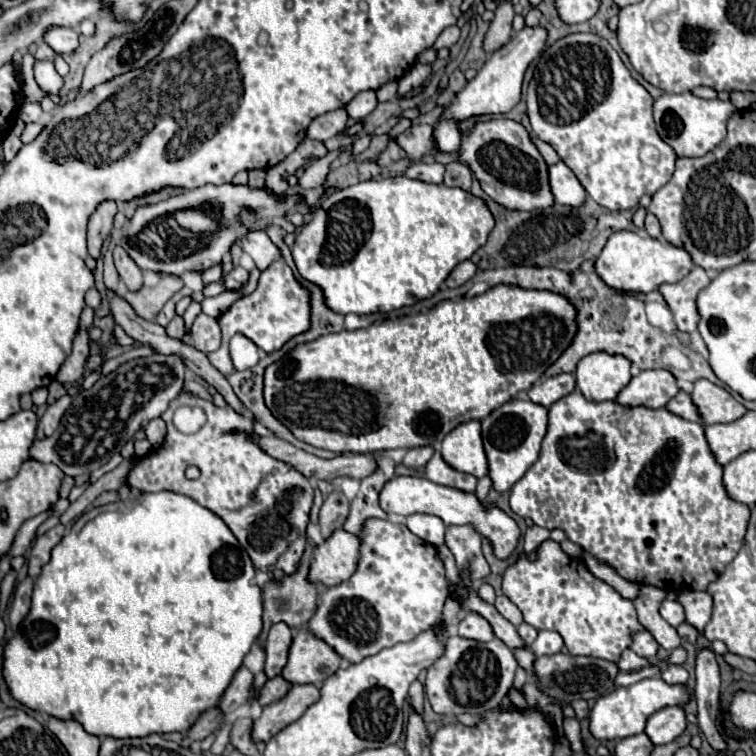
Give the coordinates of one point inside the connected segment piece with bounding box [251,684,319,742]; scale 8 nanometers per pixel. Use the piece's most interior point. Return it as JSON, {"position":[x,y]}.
{"position":[276,716]}

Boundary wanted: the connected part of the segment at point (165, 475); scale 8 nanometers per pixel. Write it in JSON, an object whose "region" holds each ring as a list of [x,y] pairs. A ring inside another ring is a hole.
{"region":[[[179,394],[161,418],[167,424],[165,442],[147,456],[137,458],[127,478],[131,488],[137,488],[139,492],[179,492],[209,508],[229,526],[239,544],[247,550],[255,568],[263,572],[273,572],[279,558],[283,558],[291,542],[297,540],[297,556],[293,552],[293,566],[297,568],[305,548],[305,528],[309,524],[309,508],[313,504],[313,486],[293,466],[271,458],[251,440],[255,418],[237,414],[231,406],[217,408],[213,402],[191,394]],[[191,404],[205,410],[207,422],[195,434],[181,434],[173,426],[173,412],[179,406]],[[189,466],[197,466],[201,470],[197,480],[187,480],[185,470]]]}

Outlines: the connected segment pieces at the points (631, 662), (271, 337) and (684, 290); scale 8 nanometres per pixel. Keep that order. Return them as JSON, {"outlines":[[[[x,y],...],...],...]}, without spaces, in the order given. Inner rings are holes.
{"outlines":[[[[627,648],[623,654],[621,654],[621,658],[619,658],[619,662],[617,662],[617,666],[623,670],[623,672],[633,672],[633,670],[641,670],[643,666],[647,666],[649,664],[649,660],[647,658],[641,658],[641,656],[637,656],[631,648]]],[[[283,260],[273,262],[273,266],[267,266],[261,272],[255,292],[251,296],[245,296],[245,298],[239,298],[237,302],[233,302],[219,316],[219,324],[221,324],[221,330],[223,330],[221,348],[207,354],[207,358],[221,374],[227,376],[235,370],[233,362],[229,358],[229,340],[231,340],[231,336],[241,332],[247,338],[251,338],[265,352],[279,350],[289,338],[293,338],[295,334],[301,334],[309,328],[309,294],[303,286],[299,286],[299,282],[293,278],[291,268]]],[[[695,266],[683,280],[679,280],[675,284],[661,284],[659,286],[659,292],[667,300],[681,332],[695,332],[697,330],[699,314],[697,314],[695,300],[697,300],[699,290],[705,288],[709,282],[711,282],[709,274],[703,268]]]]}

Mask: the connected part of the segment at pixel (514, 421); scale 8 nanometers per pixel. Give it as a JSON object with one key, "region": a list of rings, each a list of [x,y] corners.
{"region":[[[513,400],[505,402],[489,414],[489,418],[481,420],[481,436],[489,464],[489,478],[497,492],[507,492],[511,486],[531,468],[531,464],[539,458],[541,440],[547,432],[547,408],[533,404],[531,400]]]}

